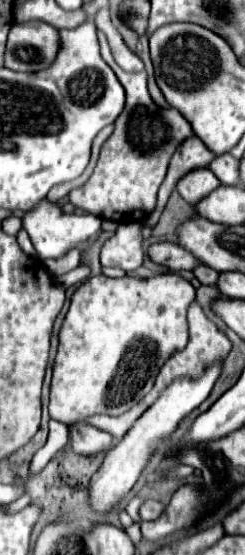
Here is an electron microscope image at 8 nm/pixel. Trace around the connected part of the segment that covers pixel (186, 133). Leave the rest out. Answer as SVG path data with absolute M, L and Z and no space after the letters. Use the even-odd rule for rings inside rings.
M99 32L99 44L103 60L113 68L121 86L127 92L127 104L119 114L119 118L115 120L113 134L101 146L101 154L91 178L83 186L71 190L69 200L83 212L105 220L113 220L119 224L139 222L141 218L153 212L157 202L157 190L167 174L169 158L183 140L193 136L193 130L189 122L175 108L161 110L159 106L155 106L155 102L147 92L145 70L125 72L115 64L103 32Z

